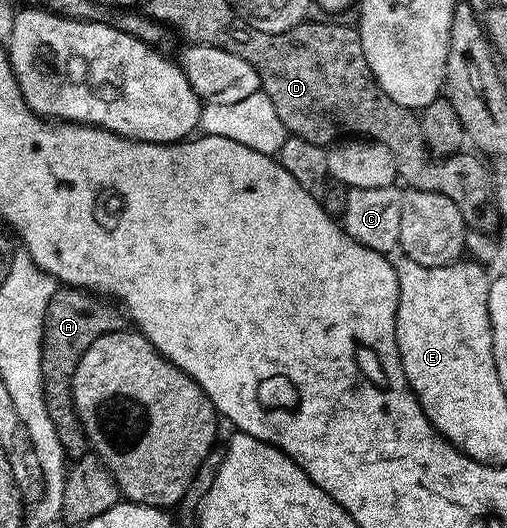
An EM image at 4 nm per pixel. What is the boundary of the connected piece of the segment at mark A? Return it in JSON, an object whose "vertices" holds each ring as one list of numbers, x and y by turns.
{"vertices":[[59,287,44,311,44,331,42,332,44,399,48,407,48,419,52,419,52,427,56,427,56,436,60,439,66,456,71,462,79,461,88,452,86,432,78,418,72,395,72,379,76,375,76,367,84,351,88,351,88,347,96,339,100,339,100,335,126,329,127,325,127,318,117,304,88,293,84,289]]}

